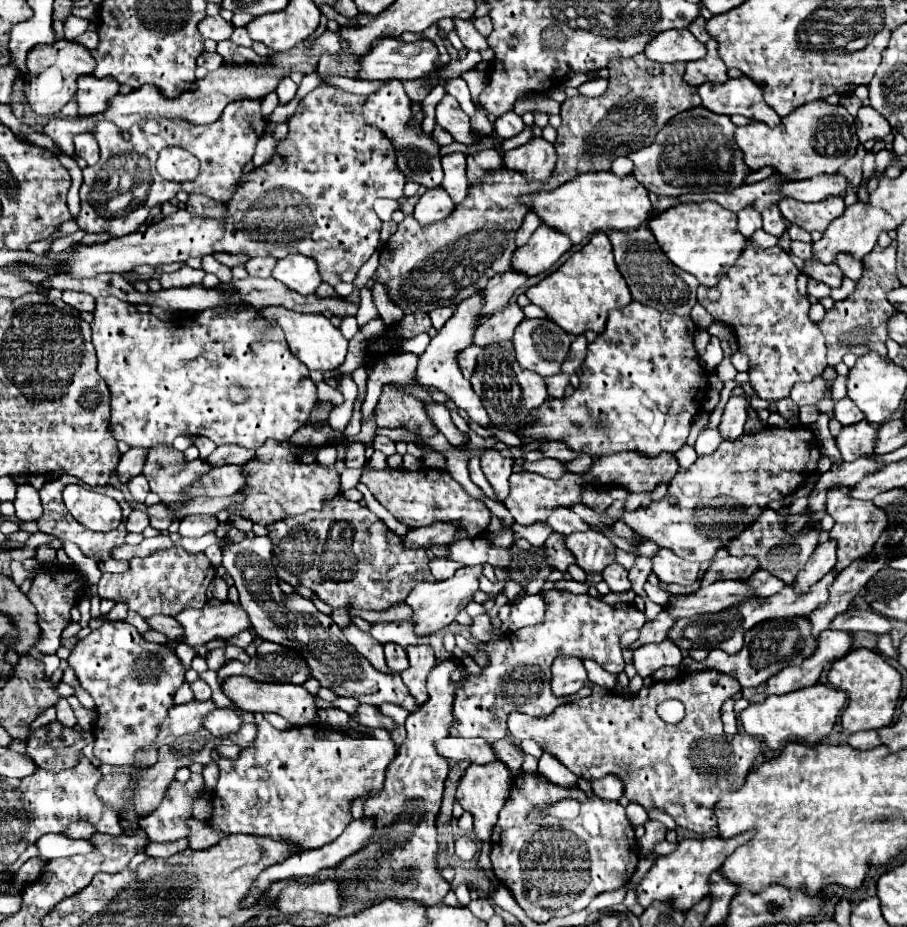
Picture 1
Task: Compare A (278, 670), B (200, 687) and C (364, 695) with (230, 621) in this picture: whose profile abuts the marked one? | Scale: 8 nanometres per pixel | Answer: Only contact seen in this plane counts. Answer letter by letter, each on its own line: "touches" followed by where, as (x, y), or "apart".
A: apart
B: apart
C: touches (246, 614)

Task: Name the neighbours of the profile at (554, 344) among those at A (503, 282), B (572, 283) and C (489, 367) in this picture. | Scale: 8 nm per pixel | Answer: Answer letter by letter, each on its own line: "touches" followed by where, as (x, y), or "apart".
A: apart
B: touches (559, 326)
C: touches (515, 352)

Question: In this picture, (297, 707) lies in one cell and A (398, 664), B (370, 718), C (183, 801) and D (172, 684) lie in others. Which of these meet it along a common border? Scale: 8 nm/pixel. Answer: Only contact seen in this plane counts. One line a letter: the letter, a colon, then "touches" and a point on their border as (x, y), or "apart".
A: apart
B: apart
C: apart
D: apart

